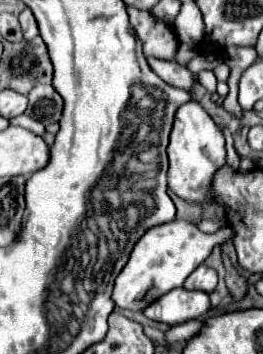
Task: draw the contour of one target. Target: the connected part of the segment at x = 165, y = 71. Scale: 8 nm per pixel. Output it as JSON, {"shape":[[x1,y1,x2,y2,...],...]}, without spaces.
{"shape":[[149,57,149,67,171,87,179,87,179,89,191,89,195,79,191,75,191,71,183,65,179,65,177,61,161,61,155,57]]}

